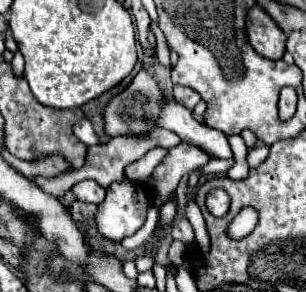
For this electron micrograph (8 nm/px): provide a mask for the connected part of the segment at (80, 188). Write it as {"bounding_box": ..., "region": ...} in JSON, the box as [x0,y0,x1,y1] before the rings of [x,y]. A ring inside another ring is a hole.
{"bounding_box":[73,180,105,204],"region":[[[81,180],[81,182],[77,182],[73,186],[73,194],[81,202],[99,204],[99,202],[105,200],[105,188],[97,186],[97,182],[93,182],[93,180]]]}

